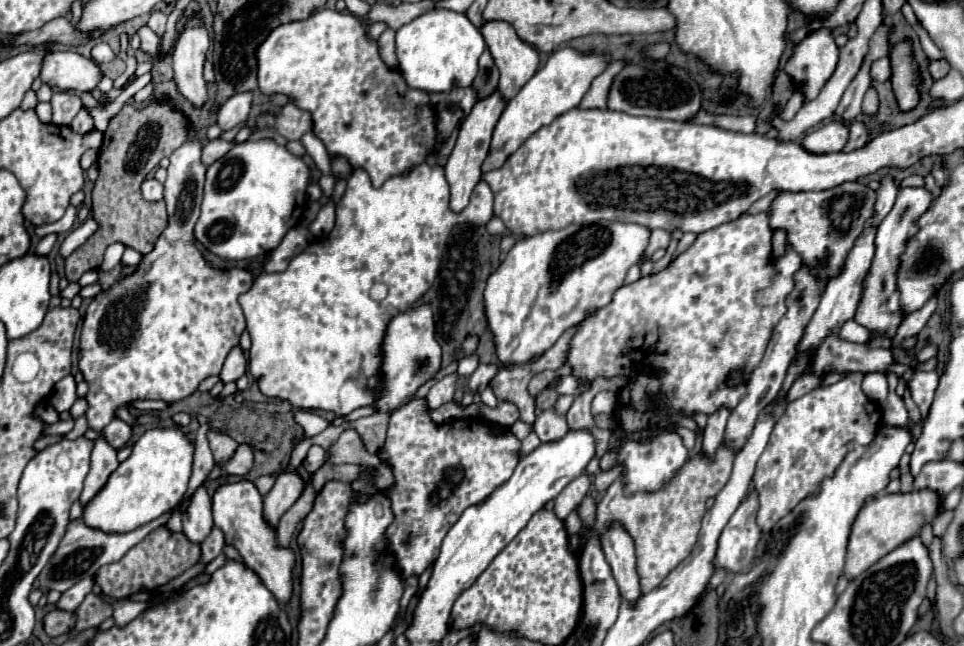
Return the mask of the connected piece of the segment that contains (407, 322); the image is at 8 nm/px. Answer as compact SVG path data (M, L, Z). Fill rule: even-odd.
M422 305L396 315L388 325L382 351L384 351L384 359L382 359L384 389L376 405L378 405L378 411L396 411L398 407L406 405L414 397L416 389L426 381L430 381L440 369L442 351L438 341L434 339L434 321L432 321L430 307Z

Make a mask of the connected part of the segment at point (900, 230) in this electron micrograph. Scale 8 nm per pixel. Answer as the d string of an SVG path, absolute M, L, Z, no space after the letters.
M924 185L922 187L902 187L898 191L892 211L882 219L882 225L878 225L878 233L874 239L874 245L876 245L874 261L868 269L868 275L862 281L862 295L860 295L858 309L854 315L854 321L860 323L862 327L866 327L874 339L876 337L894 339L898 327L902 325L902 321L906 317L906 313L902 313L902 303L900 303L900 293L898 293L898 283L896 283L898 265L902 263L902 253L906 251L906 241L910 241L910 237L914 237L914 233L918 233L918 217L922 217L922 213L926 213L926 209L930 209L932 203L934 203L934 195Z

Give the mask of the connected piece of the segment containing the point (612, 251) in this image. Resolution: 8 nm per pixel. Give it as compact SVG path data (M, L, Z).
M596 221L590 225L568 225L560 231L546 231L518 241L502 265L490 275L484 291L486 329L496 345L500 365L514 369L516 365L532 363L534 357L544 355L566 329L582 321L588 311L610 303L612 293L624 283L628 269L642 257L648 237L650 229L636 223Z

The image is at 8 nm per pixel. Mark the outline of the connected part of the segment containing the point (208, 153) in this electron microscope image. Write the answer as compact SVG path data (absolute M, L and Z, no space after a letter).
M222 139L208 141L206 147L202 149L202 163L208 167L208 165L212 165L214 161L218 161L220 157L224 157L230 149L232 149L232 143L230 143L230 141L222 141Z

